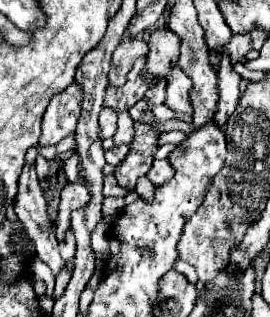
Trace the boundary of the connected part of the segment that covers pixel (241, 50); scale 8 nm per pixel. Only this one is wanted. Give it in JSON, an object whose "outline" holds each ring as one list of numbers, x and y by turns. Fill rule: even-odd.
{"outline":[[231,35,229,43,225,43,223,51,229,55,231,65,235,65,237,61,241,61,245,57,245,53,251,51,251,37,249,35]]}

